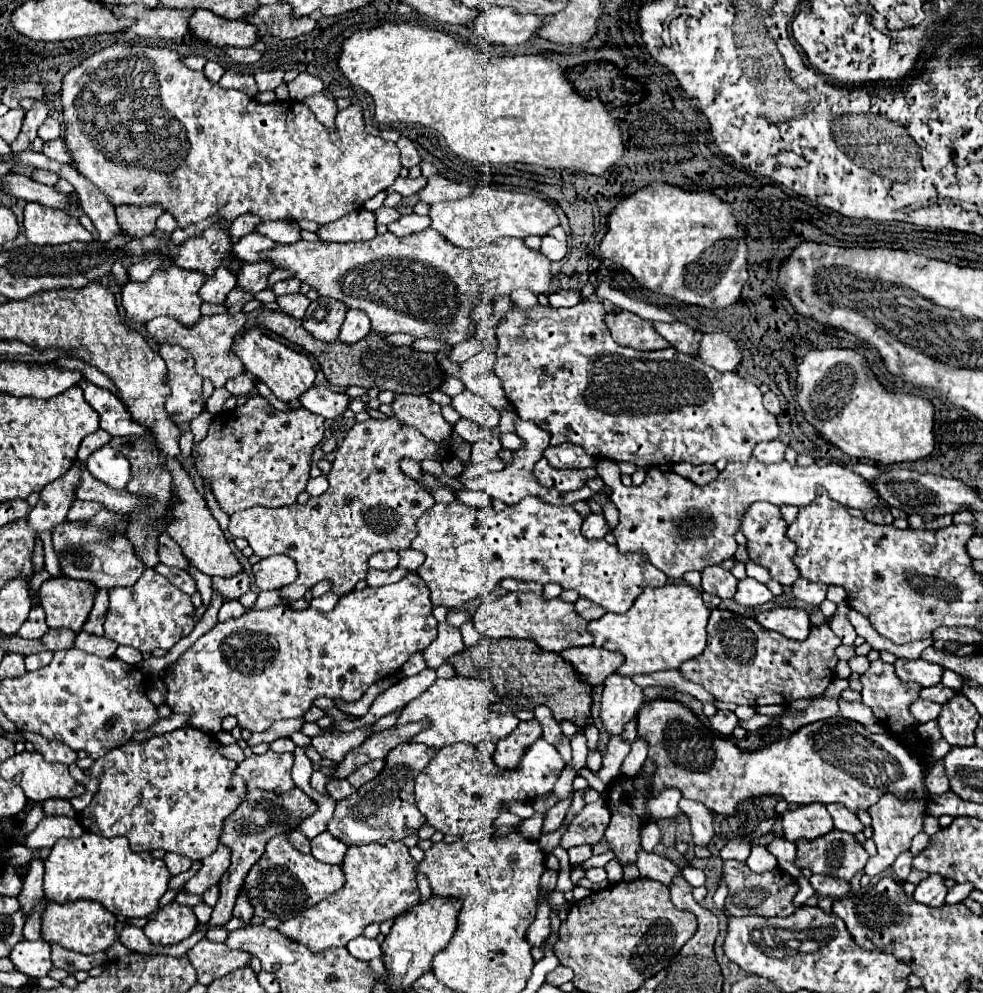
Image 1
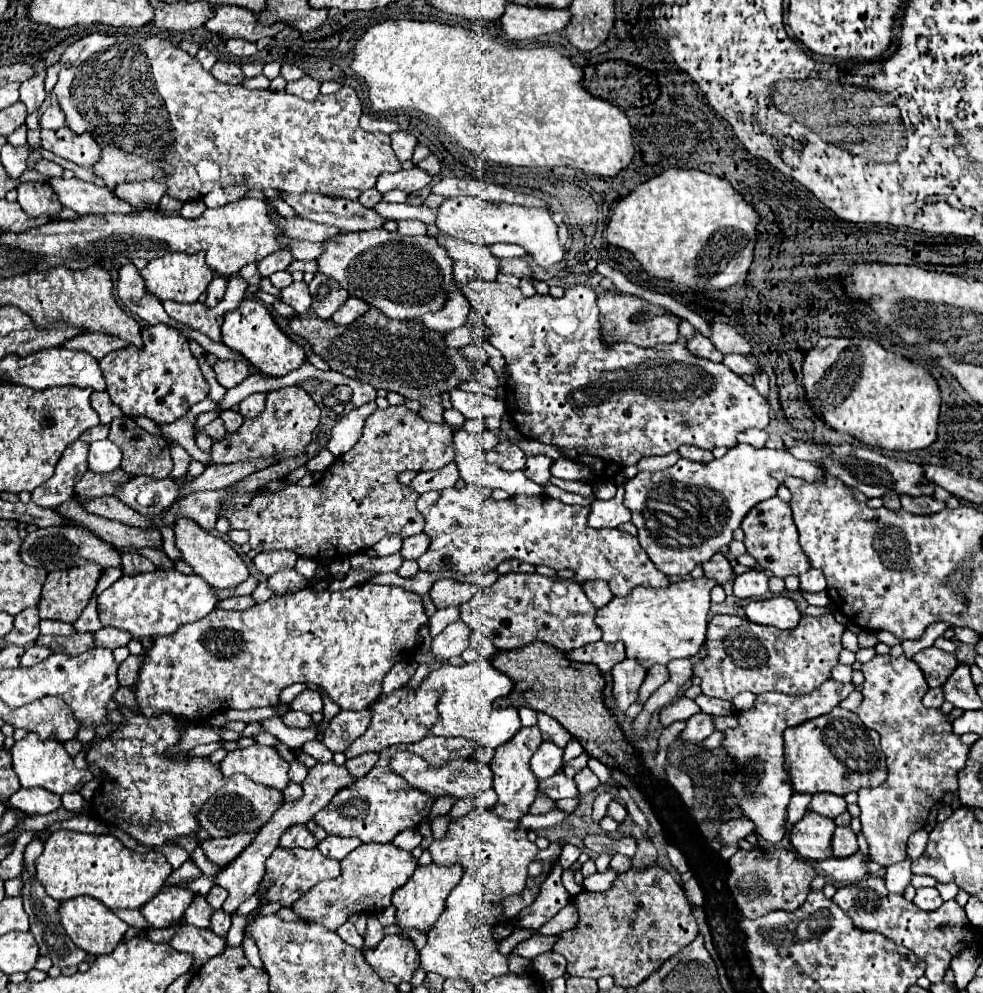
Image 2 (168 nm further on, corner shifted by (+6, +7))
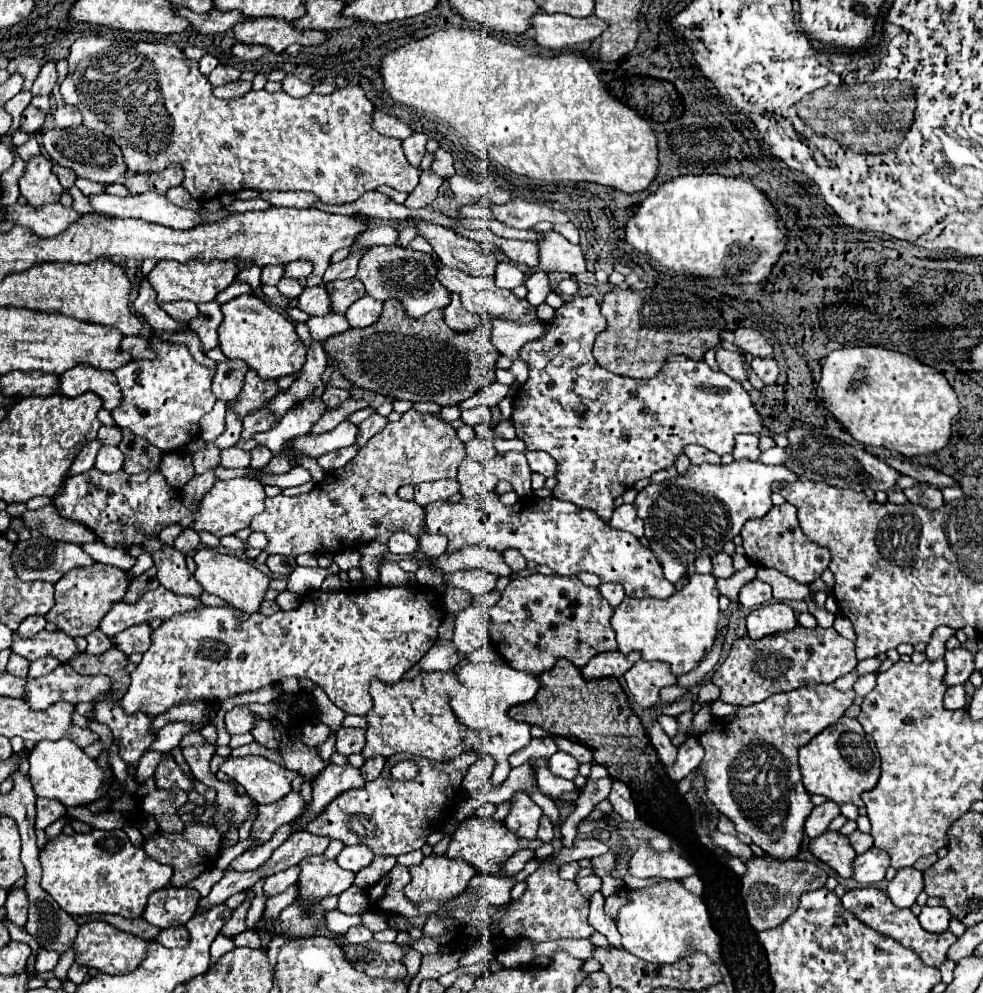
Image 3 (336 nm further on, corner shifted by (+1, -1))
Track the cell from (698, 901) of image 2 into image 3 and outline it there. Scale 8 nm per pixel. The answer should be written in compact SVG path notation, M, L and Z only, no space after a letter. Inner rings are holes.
M666 880L656 886L634 890L630 902L618 914L616 926L622 934L622 946L646 962L670 964L694 950L706 952L712 962L720 960L720 938L712 928L706 904L678 880Z

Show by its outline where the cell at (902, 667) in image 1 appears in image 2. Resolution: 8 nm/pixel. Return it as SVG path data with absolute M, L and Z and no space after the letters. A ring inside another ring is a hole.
M935 646L917 652L913 656L913 660L917 660L921 670L925 672L929 688L943 686L947 682L947 678L953 674L953 670L957 668L957 664L959 664L955 654L949 654L941 648L935 648Z

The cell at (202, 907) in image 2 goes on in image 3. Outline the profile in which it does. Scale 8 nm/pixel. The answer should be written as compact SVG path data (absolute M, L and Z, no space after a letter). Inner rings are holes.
M218 934L210 946L210 968L214 968L214 964L218 962L220 956L224 956L226 952L230 952L234 948L234 942L230 938L226 938L224 934Z

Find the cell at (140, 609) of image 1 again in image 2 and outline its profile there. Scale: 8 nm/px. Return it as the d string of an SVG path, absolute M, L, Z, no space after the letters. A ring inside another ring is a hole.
M155 570L151 574L137 574L133 578L121 576L97 598L99 620L103 626L121 628L133 634L133 638L157 638L161 634L173 634L183 624L201 620L217 606L213 588L197 574L181 574L177 570Z

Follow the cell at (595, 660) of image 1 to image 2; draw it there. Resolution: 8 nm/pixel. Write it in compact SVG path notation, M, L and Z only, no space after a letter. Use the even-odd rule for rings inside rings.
M601 640L601 642L593 642L589 646L567 652L567 658L577 660L577 662L589 662L589 664L599 666L601 672L609 672L615 664L625 660L625 646L623 642L607 644Z

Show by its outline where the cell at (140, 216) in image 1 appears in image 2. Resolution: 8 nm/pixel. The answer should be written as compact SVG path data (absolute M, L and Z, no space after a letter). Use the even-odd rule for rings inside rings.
M167 178L159 180L145 180L145 182L123 182L115 188L117 198L123 198L125 202L131 202L133 206L139 204L157 204L159 198L167 190Z

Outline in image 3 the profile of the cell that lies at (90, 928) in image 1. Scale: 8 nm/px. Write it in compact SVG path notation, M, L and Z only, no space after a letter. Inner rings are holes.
M86 922L78 928L78 936L74 940L74 952L76 952L76 962L88 968L96 968L106 974L122 974L122 972L132 972L142 958L146 956L146 944L142 938L134 934L126 934L118 928L112 928L108 922Z

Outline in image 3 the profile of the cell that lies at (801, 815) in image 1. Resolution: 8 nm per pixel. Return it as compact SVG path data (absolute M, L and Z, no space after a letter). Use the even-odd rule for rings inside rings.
M824 832L818 838L810 840L808 850L824 864L828 864L832 870L836 870L842 878L852 876L850 862L856 858L850 842L840 832Z

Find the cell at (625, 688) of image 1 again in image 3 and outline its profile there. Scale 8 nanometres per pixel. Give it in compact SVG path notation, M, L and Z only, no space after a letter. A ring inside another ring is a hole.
M638 660L632 670L624 674L624 680L630 696L642 708L650 708L658 702L660 688L676 684L676 676L670 672L670 666L666 666L666 662L644 660Z

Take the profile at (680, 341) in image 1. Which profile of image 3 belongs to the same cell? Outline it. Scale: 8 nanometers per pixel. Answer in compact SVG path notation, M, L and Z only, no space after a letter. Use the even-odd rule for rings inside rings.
M716 348L716 364L722 372L726 372L730 378L742 382L746 378L746 372L742 368L742 356L738 352L728 352L722 348Z

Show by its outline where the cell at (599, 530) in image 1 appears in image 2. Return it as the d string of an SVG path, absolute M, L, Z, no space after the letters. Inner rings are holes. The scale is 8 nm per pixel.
M624 483L617 485L615 498L603 502L595 500L591 504L591 514L589 514L589 526L593 528L617 528L619 524L625 524L631 520L629 510L625 508L624 502Z

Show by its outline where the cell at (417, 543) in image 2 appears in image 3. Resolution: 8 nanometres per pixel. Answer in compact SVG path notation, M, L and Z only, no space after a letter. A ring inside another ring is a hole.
M426 532L426 534L420 536L418 544L420 544L420 552L424 552L428 558L438 558L438 556L444 554L444 550L448 546L448 540L440 534L428 534Z

